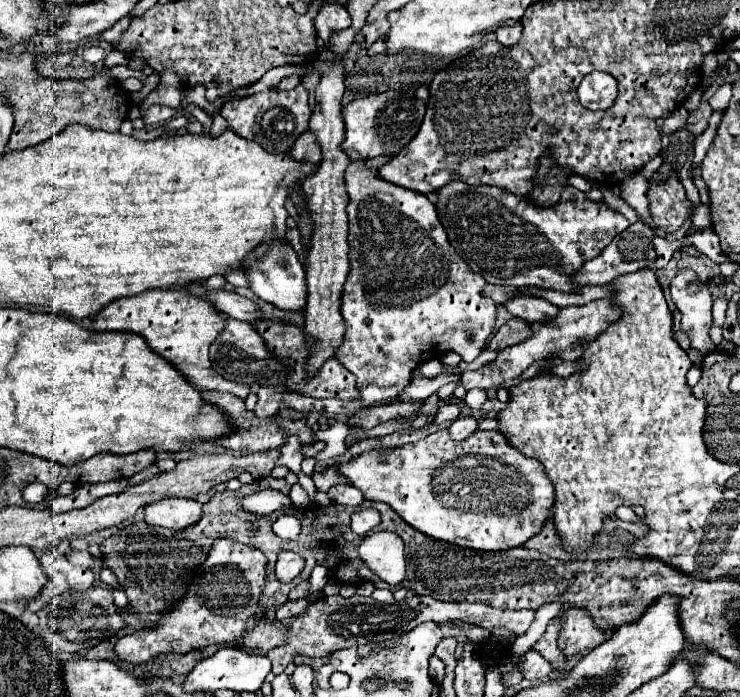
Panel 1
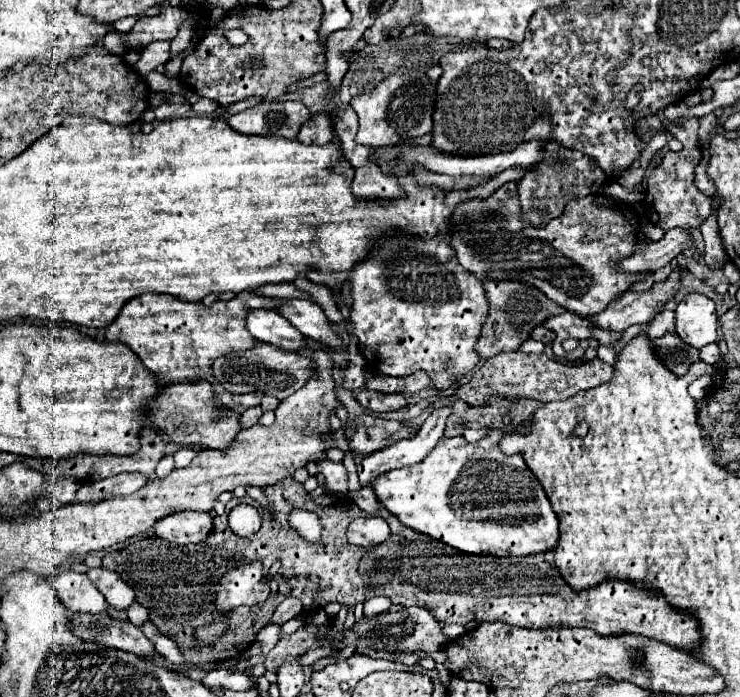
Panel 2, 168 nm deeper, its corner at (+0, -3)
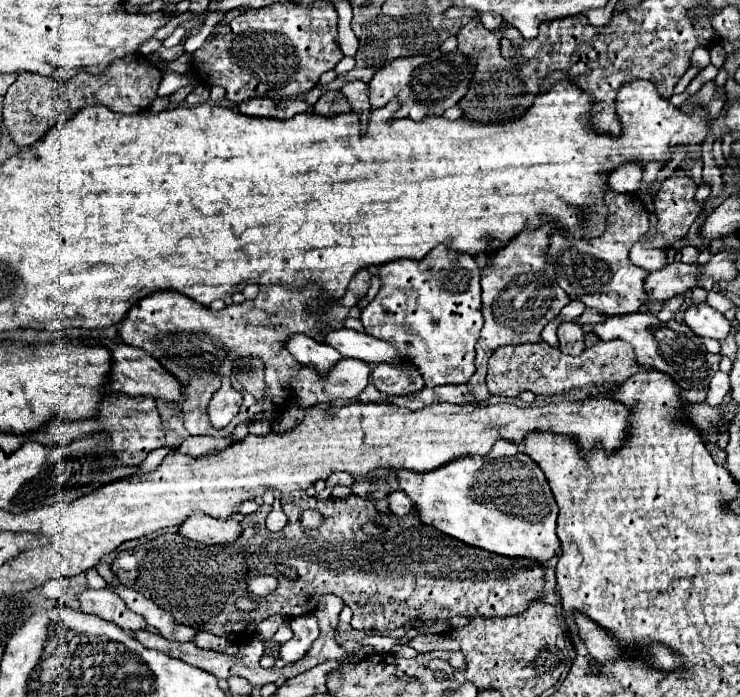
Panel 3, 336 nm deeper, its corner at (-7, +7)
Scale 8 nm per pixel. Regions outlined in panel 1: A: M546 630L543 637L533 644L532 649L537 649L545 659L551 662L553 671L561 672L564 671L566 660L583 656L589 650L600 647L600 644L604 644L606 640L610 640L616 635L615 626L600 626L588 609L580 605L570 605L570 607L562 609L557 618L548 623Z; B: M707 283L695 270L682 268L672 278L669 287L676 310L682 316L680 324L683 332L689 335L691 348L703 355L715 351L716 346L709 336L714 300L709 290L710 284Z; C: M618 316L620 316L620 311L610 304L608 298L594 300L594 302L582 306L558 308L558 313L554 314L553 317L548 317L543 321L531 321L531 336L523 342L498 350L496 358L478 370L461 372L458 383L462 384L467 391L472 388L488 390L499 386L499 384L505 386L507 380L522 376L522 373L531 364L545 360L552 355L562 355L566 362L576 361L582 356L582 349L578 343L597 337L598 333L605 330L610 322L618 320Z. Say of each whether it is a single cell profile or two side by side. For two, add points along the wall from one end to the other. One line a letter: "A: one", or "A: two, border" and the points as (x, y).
A: two, border (556, 619), (558, 625), (556, 644), (566, 659)
B: one
C: one

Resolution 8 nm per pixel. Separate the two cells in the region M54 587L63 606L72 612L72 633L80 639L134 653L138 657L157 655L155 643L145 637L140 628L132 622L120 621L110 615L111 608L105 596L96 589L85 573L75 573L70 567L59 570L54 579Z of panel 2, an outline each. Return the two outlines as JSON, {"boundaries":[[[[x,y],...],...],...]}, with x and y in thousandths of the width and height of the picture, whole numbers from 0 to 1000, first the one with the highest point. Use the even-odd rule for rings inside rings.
{"boundaries":[[[[95,813],[80,818],[73,831],[73,842],[85,869],[99,882],[150,879],[142,855],[130,845],[115,822],[101,822]]],[[[101,879],[97,884],[97,908],[108,917],[181,937],[186,943],[209,943],[209,923],[189,901],[174,891],[162,891],[151,882]]]]}

